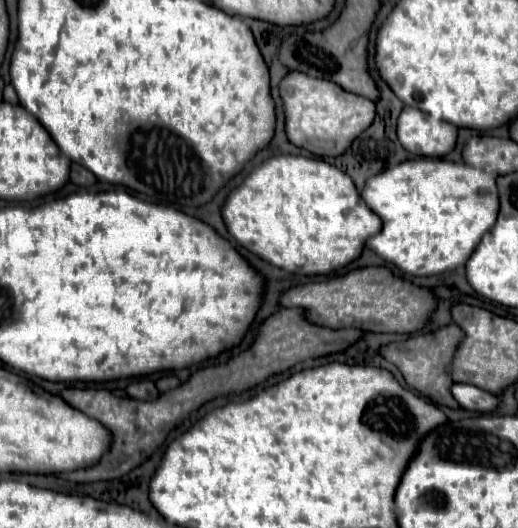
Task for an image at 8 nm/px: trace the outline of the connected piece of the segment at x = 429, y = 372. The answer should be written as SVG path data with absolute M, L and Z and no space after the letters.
M454 324L450 326L442 326L436 328L434 332L428 334L420 334L420 336L412 336L408 340L402 342L392 342L380 348L380 356L386 358L388 362L392 362L404 376L406 384L410 388L414 388L420 396L428 398L430 402L438 404L438 406L448 406L448 408L458 408L456 400L450 394L450 386L452 386L452 378L448 376L448 366L452 362L454 350L462 340L462 330Z

